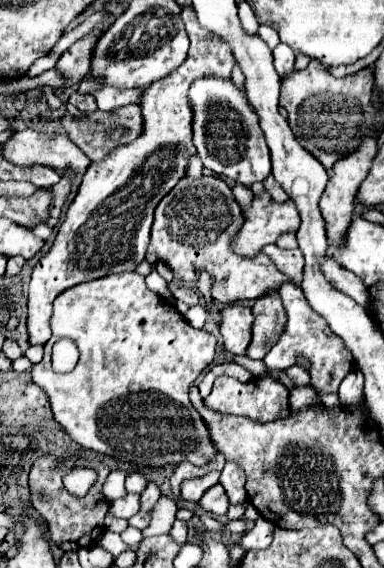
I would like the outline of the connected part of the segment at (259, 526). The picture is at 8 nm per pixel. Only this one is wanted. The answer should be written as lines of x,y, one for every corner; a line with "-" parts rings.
260,517
260,519
256,521
256,525
252,527
252,531
246,531
246,533
240,537
238,545
244,547
246,551
248,551
248,549
268,549
270,543
272,543
272,537
274,537
274,529
276,529
276,527
270,525
270,521
266,521
264,517

